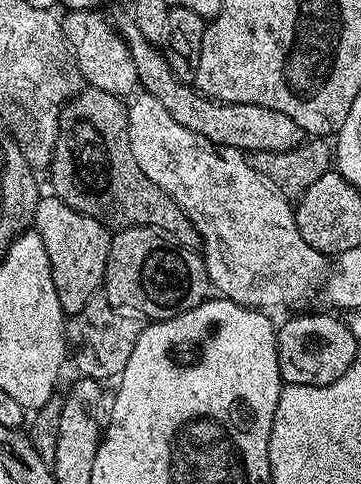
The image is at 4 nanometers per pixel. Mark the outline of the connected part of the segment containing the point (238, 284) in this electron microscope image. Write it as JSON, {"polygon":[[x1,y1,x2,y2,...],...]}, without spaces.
{"polygon":[[145,94,135,95,129,101,128,138,132,158,136,158,140,170,174,199,198,231,201,258,206,263,213,291,218,291,215,293,219,297,246,308,271,310,302,304,321,289,328,271,327,257,312,250,312,246,300,238,300,226,296,226,291,201,278,189,276,182,268,182,264,174,256,171,243,153,208,142,208,138,180,126,156,98]]}

